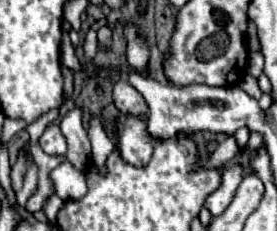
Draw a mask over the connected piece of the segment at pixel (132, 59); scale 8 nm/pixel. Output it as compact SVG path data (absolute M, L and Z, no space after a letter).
M135 26L125 28L125 42L127 42L127 60L129 64L139 70L141 74L147 74L147 60L149 60L149 50L145 46L145 40L139 36L139 30Z

